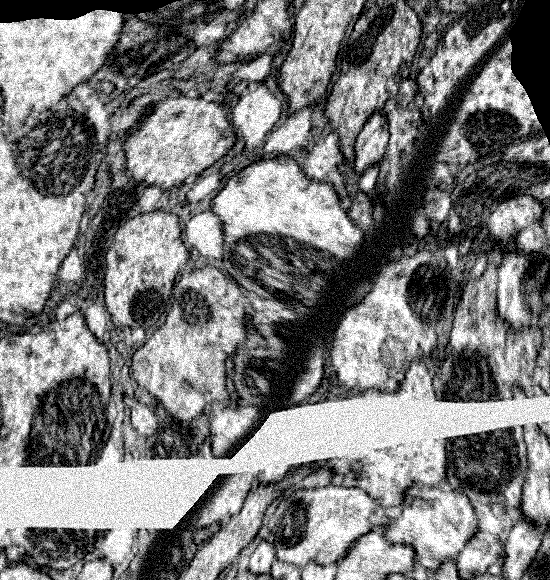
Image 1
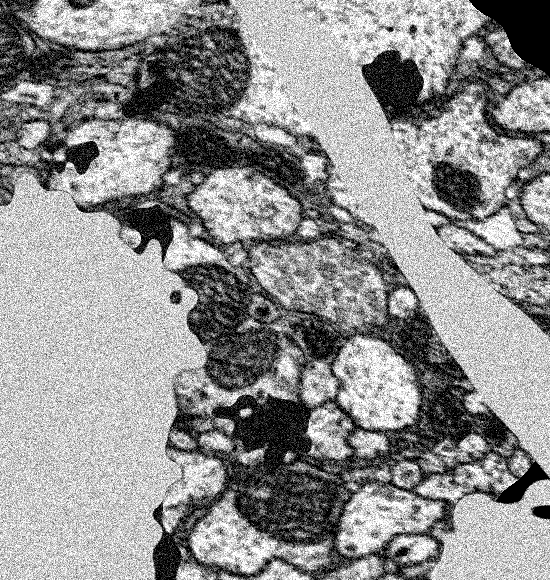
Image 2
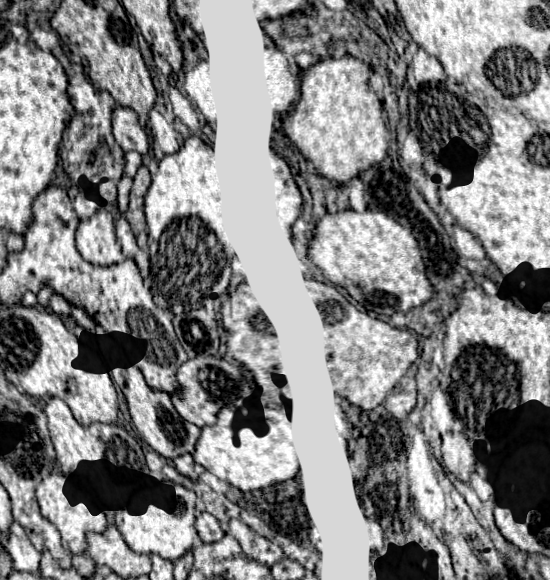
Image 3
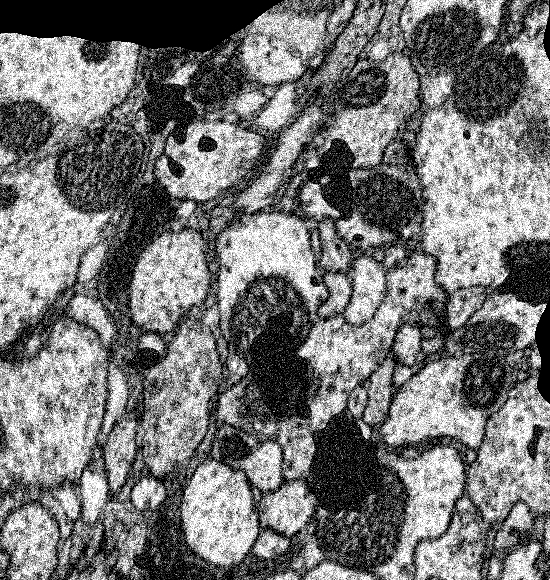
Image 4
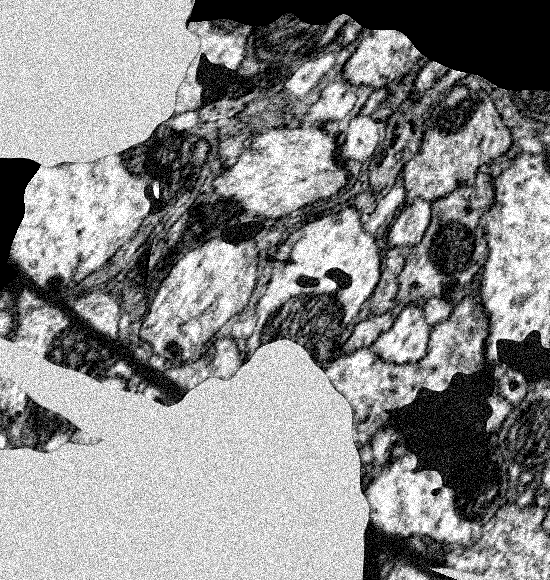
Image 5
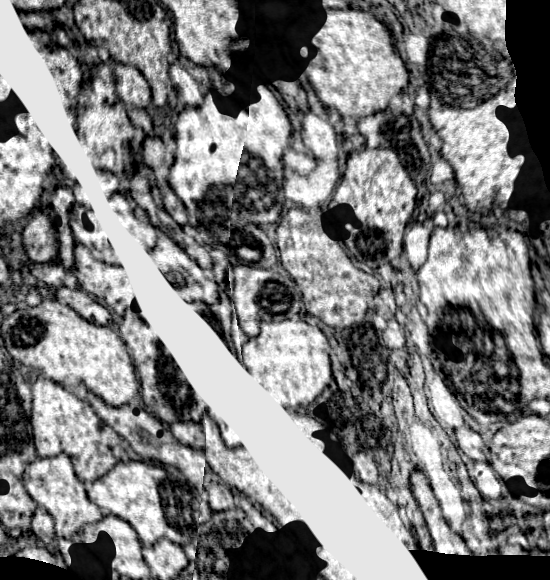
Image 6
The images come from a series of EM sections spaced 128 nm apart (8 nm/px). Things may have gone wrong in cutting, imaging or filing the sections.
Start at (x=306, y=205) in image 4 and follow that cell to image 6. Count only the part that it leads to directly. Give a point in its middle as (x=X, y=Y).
(x=131, y=86)

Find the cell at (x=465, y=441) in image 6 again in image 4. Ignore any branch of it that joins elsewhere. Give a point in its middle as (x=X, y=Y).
(x=119, y=450)

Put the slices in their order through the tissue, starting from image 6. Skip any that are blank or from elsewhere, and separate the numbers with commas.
6, 1, 3, 5, 2, 4

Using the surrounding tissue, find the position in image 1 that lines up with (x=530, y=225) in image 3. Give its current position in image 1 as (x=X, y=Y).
(x=13, y=254)

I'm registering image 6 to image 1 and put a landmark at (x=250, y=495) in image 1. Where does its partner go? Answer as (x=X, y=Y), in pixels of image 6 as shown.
(x=219, y=436)

